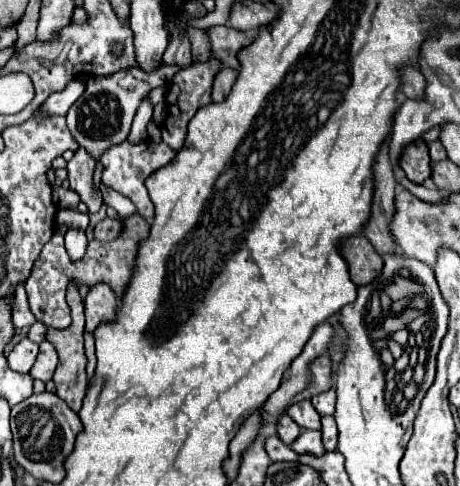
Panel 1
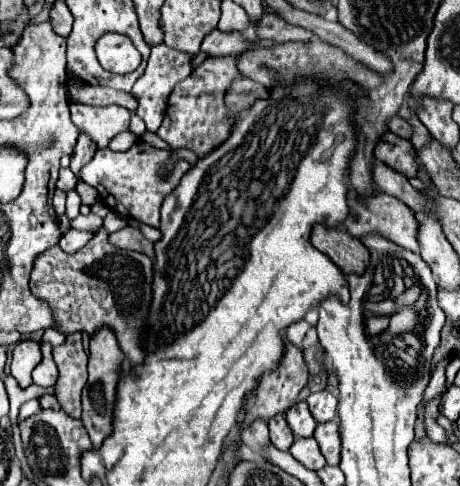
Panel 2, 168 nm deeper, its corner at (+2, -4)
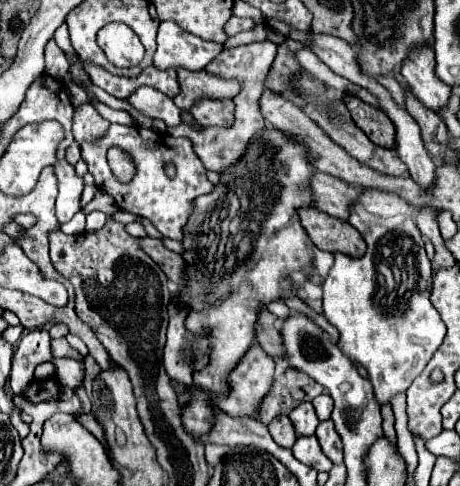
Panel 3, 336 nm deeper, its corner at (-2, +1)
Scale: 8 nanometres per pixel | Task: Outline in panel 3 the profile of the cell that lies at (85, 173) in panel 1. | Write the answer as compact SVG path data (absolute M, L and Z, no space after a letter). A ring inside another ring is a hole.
M85 102L81 106L75 106L73 112L73 136L77 144L93 142L105 134L109 128L109 122L95 110L91 102Z

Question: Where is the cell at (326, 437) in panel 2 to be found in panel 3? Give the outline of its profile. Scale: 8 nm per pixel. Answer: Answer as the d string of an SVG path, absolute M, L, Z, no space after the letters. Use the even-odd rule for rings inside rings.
M333 420L319 422L315 436L319 440L323 454L327 458L331 458L333 464L341 464L343 462L343 444L341 444L341 438L339 438L335 426L333 426Z

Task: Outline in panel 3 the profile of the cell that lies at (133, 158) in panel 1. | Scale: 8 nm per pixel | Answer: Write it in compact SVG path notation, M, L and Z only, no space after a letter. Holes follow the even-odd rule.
M111 124L105 136L101 136L95 142L81 144L81 156L89 164L89 172L95 178L95 184L99 190L111 194L115 198L115 204L131 214L137 214L141 218L147 218L155 224L155 228L171 240L183 238L183 228L189 220L189 214L193 212L193 200L201 194L209 194L213 190L213 184L207 180L207 170L197 160L197 154L193 152L193 146L187 138L169 138L169 134L159 134L151 128L141 126L121 126ZM111 146L119 146L125 152L129 152L137 164L137 176L129 184L119 184L115 176L111 174L111 168L107 164L107 150ZM165 164L175 166L175 176L169 178L165 174Z

